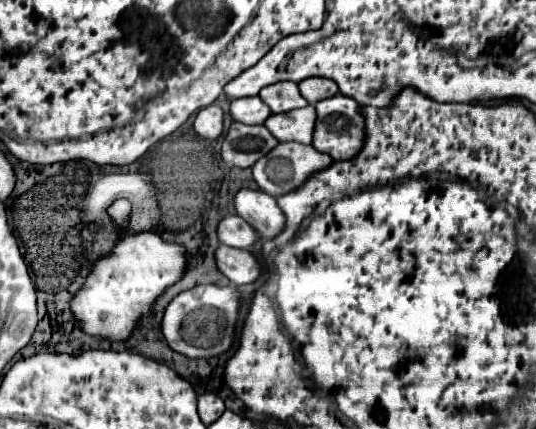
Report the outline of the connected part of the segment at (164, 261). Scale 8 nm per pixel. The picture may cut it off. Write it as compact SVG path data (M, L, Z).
M115 200L107 212L119 226L127 230L127 236L117 242L111 256L95 262L87 282L73 296L71 310L87 334L105 336L111 340L127 340L141 316L149 316L153 300L183 276L187 260L183 256L183 246L163 242L155 232L133 234L127 228L127 218L131 212L129 200Z

